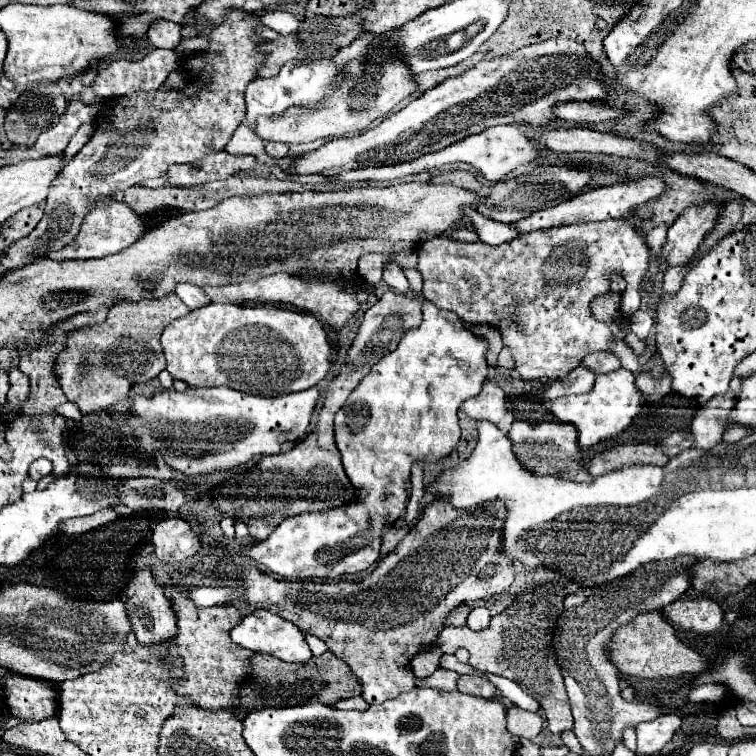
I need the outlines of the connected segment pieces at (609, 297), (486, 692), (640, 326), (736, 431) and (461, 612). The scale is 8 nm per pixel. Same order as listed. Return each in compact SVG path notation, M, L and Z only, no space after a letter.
M606 293L604 297L596 297L592 301L592 313L596 315L598 321L604 321L604 323L612 323L618 319L618 311L620 311L620 295L616 293Z
M460 675L458 691L468 693L468 695L476 695L476 697L484 697L484 699L492 699L494 693L498 693L496 687L480 675Z
M638 309L630 317L630 325L632 325L632 333L636 333L640 339L646 339L650 329L652 329L652 325L654 325L654 319L644 309Z
M728 425L726 433L722 435L722 443L736 443L750 433L752 433L752 429L744 429L744 425Z
M458 605L458 609L452 609L448 613L448 617L444 619L444 627L460 627L460 625L466 625L466 619L468 619L468 613L470 613L470 607L468 605Z

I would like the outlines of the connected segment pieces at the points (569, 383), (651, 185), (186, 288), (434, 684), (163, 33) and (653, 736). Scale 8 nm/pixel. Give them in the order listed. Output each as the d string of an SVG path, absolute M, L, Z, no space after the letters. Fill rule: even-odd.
M584 365L576 367L574 371L570 371L566 377L558 379L556 383L552 383L546 391L544 391L544 399L552 401L564 395L580 395L580 393L588 393L594 385L596 375L592 371L588 371Z
M640 177L634 181L626 181L626 183L616 183L616 185L606 185L606 187L596 187L596 189L588 189L576 197L572 197L570 201L564 201L556 207L550 209L542 209L532 213L530 217L522 219L516 223L516 227L520 231L536 231L536 229L550 229L550 227L562 227L562 225L572 225L572 223L588 223L588 221L606 221L610 219L620 219L624 215L628 215L630 211L634 211L638 205L660 197L666 191L666 183L660 177Z
M178 283L176 285L176 295L184 301L184 305L188 309L198 309L210 303L208 295L204 293L202 287L194 287L194 285L186 285L186 283Z
M439 667L430 677L416 679L416 687L432 687L432 689L451 692L457 689L458 678L459 675L455 671Z
M158 21L148 29L148 41L154 47L176 49L180 45L180 25L172 21Z
M660 715L654 721L646 721L636 725L636 737L638 737L638 751L636 755L654 755L658 753L680 729L680 717L678 715Z

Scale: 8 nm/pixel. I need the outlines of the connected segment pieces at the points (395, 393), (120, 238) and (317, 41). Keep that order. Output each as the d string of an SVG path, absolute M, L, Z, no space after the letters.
M422 301L422 315L422 325L410 329L392 353L372 365L370 373L360 381L336 415L336 445L342 453L344 471L356 489L356 499L344 507L284 519L268 539L246 545L242 549L244 557L266 565L272 573L298 579L336 579L364 571L378 561L382 529L388 527L388 523L396 523L406 509L412 465L426 461L438 463L456 449L460 441L458 407L480 393L488 375L488 343L484 339L470 333L454 313L448 313L430 301Z
M108 199L106 205L98 203L92 213L84 219L82 229L76 237L76 241L72 245L68 245L68 249L62 251L54 251L50 253L50 259L54 261L64 261L64 259L98 259L98 257L106 257L112 253L122 251L124 247L132 245L140 235L144 235L148 229L148 225L142 221L140 215L136 215L128 205L118 203L114 199Z
M314 15L300 21L300 29L290 35L280 35L274 41L266 41L258 45L258 53L262 53L266 59L258 69L258 77L274 77L284 63L292 59L312 59L312 57L332 57L336 49L342 49L342 45L350 45L356 37L360 37L364 29L360 29L360 17L346 15L346 17L334 17L334 15Z

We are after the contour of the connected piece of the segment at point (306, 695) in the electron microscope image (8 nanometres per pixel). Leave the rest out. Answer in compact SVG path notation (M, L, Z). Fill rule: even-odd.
M326 651L320 657L312 657L306 663L286 663L272 655L254 655L254 669L250 675L250 683L246 681L240 689L240 697L236 699L236 705L240 707L240 717L244 717L250 711L274 707L274 705L302 705L310 701L320 701L324 705L334 705L340 699L360 695L360 681L356 681L354 673L350 673L348 665L336 657L334 653Z

